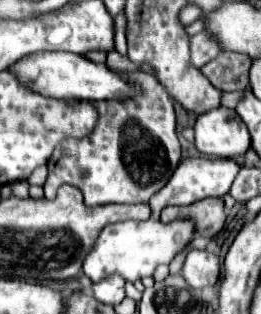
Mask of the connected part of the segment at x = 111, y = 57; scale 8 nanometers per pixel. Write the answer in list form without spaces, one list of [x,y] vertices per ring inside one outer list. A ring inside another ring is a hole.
[[[109,52],[105,64],[107,64],[109,70],[131,70],[131,72],[133,70],[143,70],[143,72],[151,72],[149,66],[137,66],[129,58],[123,58],[119,52]]]

